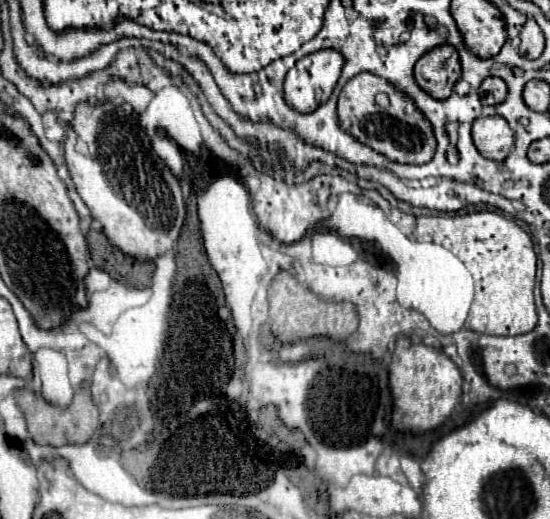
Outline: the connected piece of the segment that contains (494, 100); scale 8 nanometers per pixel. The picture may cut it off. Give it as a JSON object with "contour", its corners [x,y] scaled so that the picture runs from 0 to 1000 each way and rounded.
{"contour":[[[882,150],[875,170],[871,170],[871,181],[875,181],[875,197],[885,200],[885,204],[904,204],[918,193],[922,185],[922,166],[911,150]]]}

